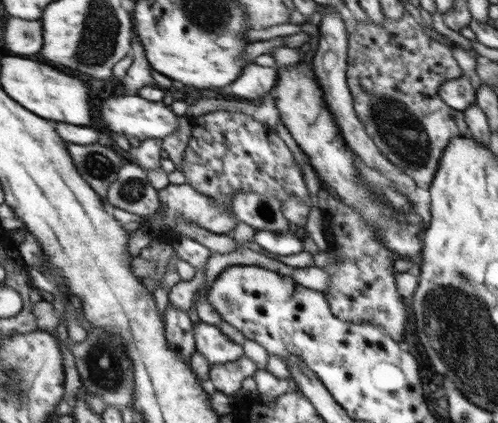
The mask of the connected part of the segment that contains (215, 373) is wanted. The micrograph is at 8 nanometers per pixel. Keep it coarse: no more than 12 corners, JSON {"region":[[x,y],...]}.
{"region":[[244,355],[213,364],[209,387],[227,396],[253,376],[255,363]]}

